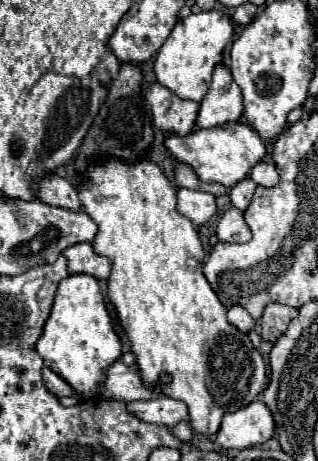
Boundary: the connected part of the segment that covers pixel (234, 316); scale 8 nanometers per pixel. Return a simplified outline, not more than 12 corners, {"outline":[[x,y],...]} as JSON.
{"outline":[[242,305],[228,309],[228,321],[244,333],[254,327],[254,319]]}

